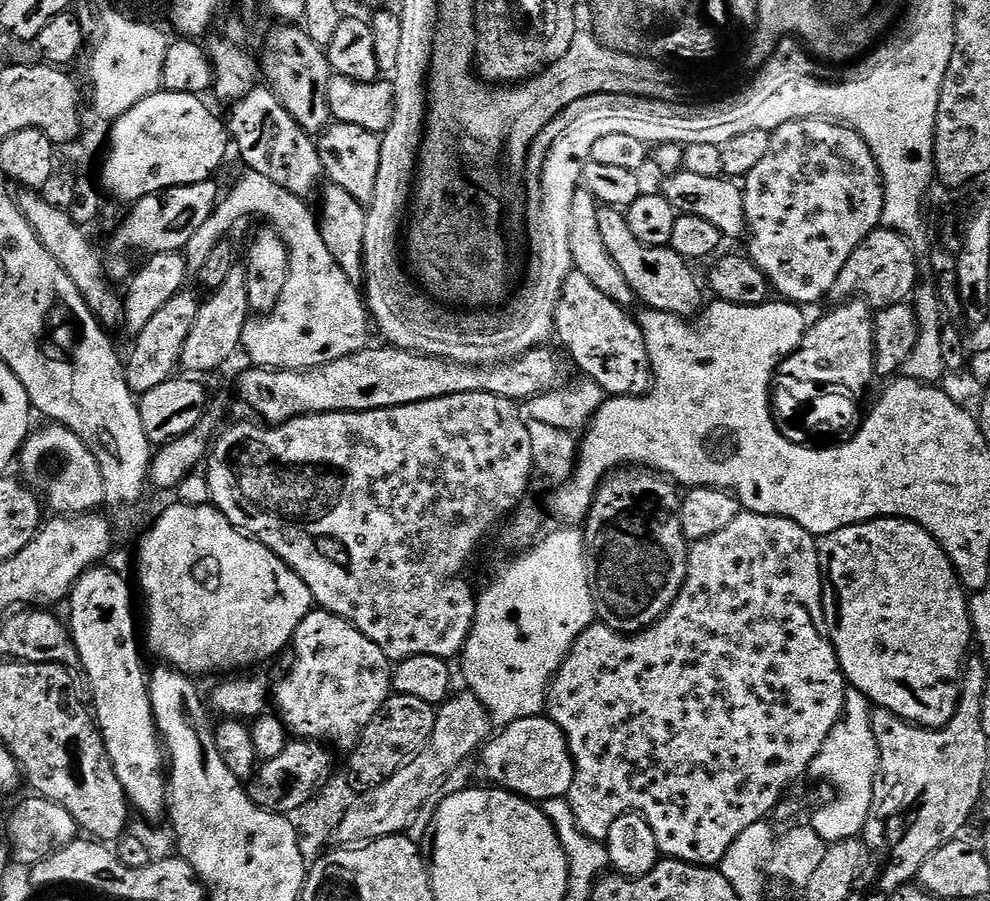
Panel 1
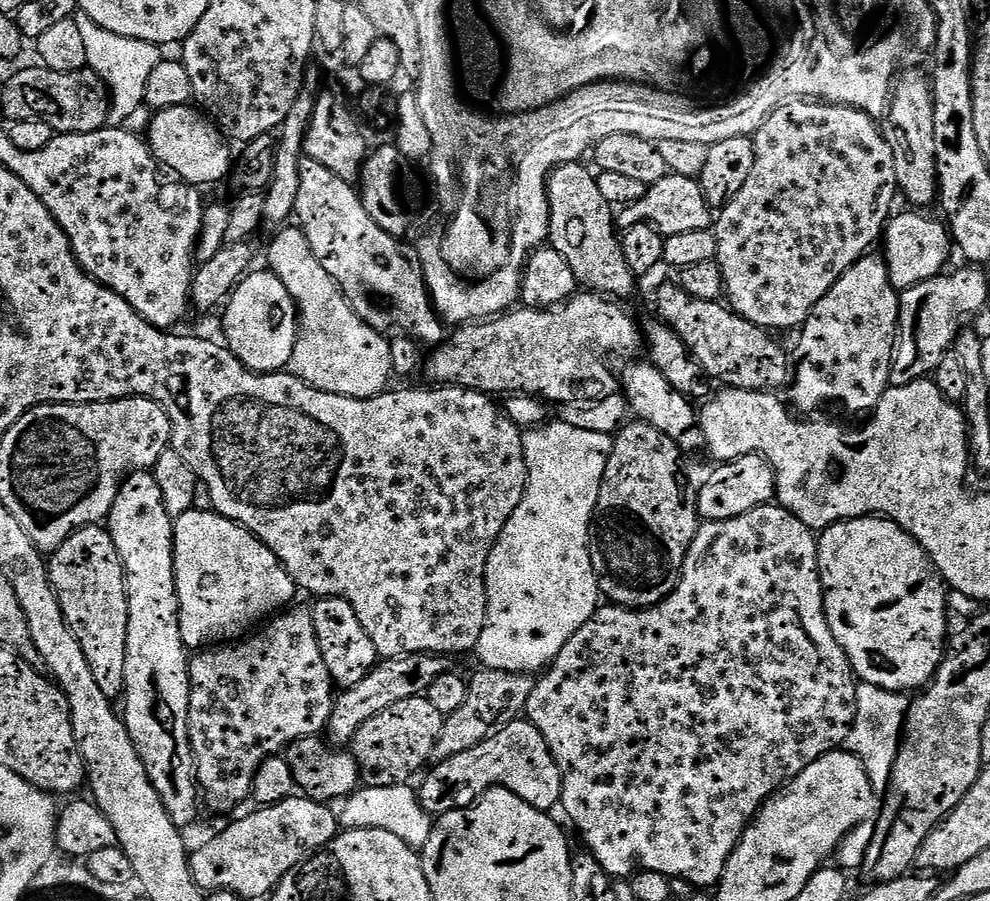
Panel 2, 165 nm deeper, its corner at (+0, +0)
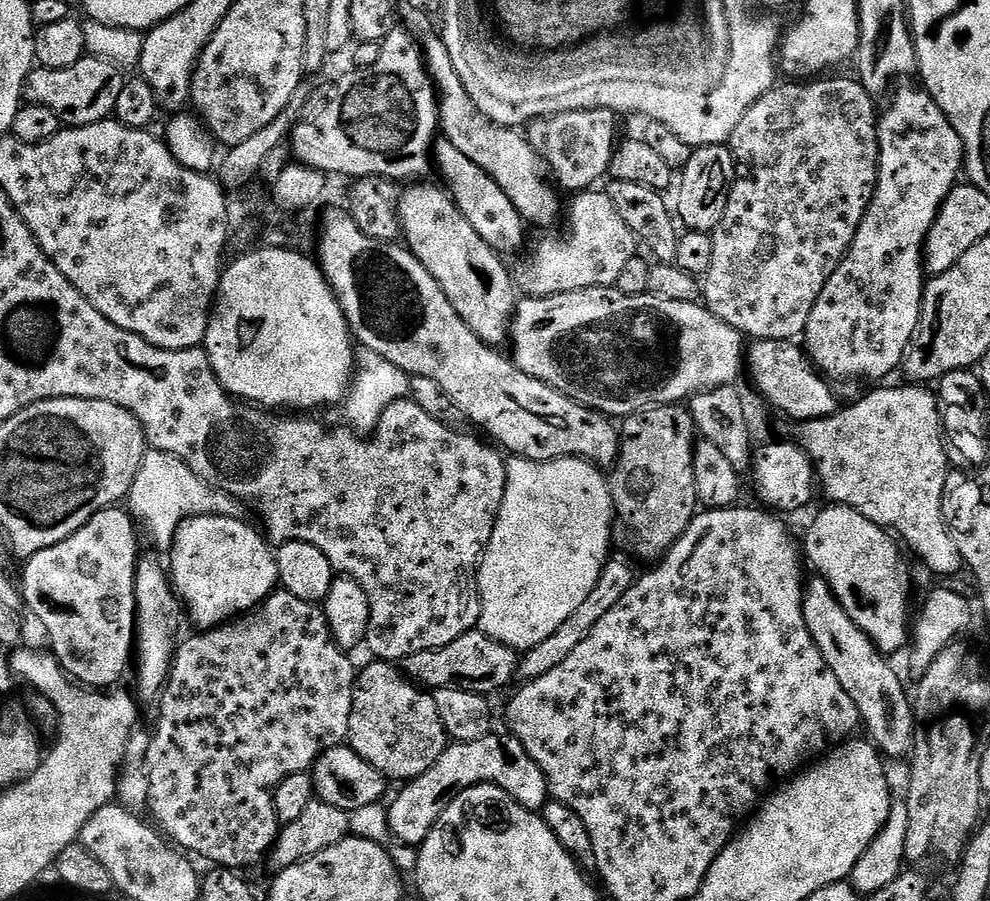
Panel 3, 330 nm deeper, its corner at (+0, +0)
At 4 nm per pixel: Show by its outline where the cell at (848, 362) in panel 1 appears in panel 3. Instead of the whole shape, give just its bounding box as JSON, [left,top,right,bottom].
[802,87,964,381]

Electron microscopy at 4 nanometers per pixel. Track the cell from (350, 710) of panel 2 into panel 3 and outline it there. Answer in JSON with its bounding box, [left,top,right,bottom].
[402,630,518,694]

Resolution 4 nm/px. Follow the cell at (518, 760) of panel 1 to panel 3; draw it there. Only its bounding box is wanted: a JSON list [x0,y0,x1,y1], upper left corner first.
[387,734,550,846]

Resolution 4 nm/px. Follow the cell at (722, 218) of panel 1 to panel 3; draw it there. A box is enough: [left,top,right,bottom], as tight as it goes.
[514,190,638,297]

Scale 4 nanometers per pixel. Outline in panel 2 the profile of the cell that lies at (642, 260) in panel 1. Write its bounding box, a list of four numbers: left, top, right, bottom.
[658,282,789,392]

